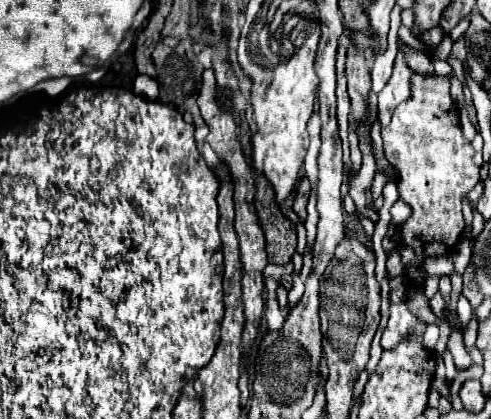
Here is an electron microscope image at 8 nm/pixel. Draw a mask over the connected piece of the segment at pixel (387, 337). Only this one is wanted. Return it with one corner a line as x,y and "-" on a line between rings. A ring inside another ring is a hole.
405,303
399,305
391,305
391,317
389,323
383,331
381,337
381,347
383,349
393,349
393,345
397,345
397,341
403,341
407,337
409,329
421,329
421,333
425,331
427,323
421,323
409,309

